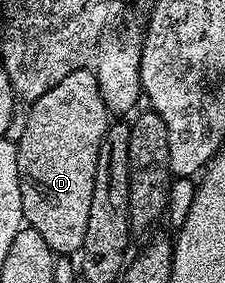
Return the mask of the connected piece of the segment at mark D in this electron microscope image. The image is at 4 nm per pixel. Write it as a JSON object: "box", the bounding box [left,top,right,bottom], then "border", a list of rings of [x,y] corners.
{"box":[16,67,112,255],"border":[[[83,67],[64,75],[52,91],[44,91],[40,99],[29,106],[26,126],[16,143],[18,146],[18,167],[20,199],[25,224],[40,231],[44,243],[56,255],[74,255],[84,243],[88,231],[88,211],[92,211],[92,191],[96,183],[96,159],[100,155],[100,143],[106,128],[112,124],[112,114],[100,95],[98,74],[93,68]]]}

